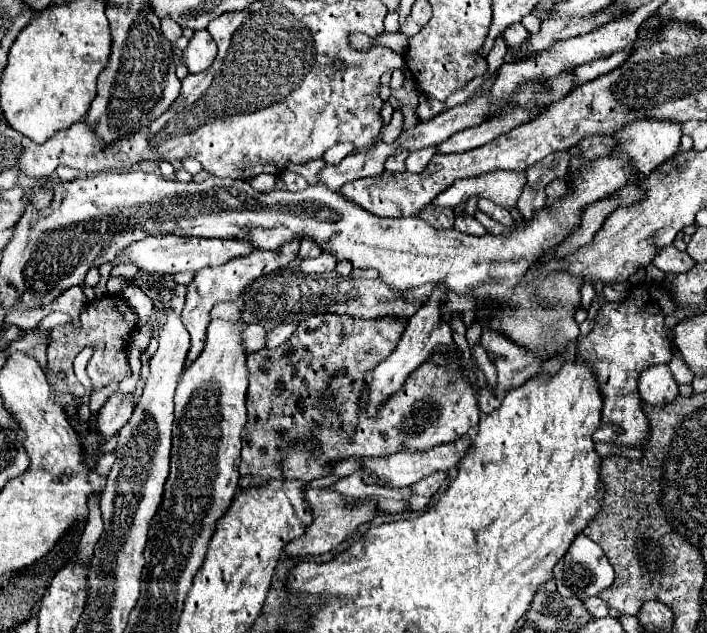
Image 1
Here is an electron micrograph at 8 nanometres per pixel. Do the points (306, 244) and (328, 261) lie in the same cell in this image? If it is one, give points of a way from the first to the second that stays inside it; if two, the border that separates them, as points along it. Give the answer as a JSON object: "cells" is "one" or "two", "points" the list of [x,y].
{"cells":"two","points":[[303,260],[318,257],[323,252]]}

